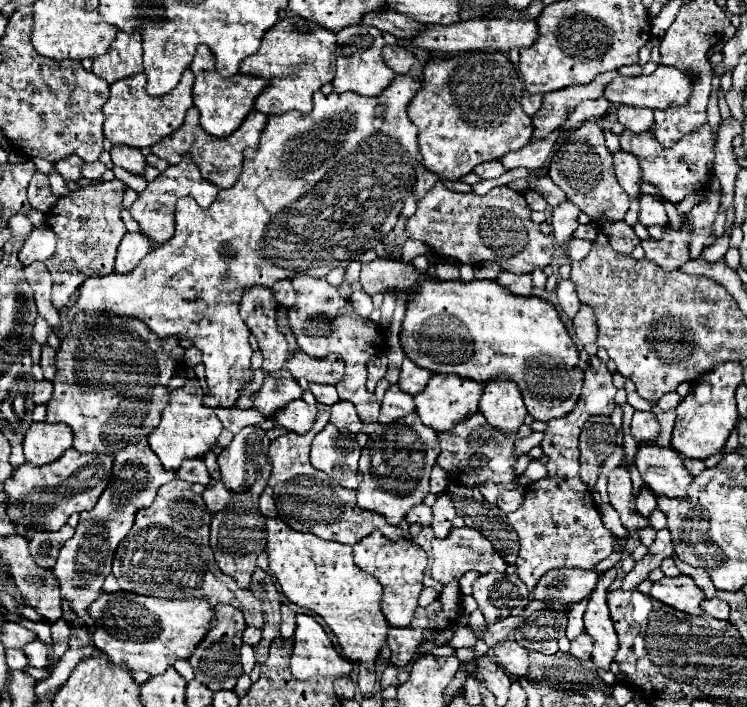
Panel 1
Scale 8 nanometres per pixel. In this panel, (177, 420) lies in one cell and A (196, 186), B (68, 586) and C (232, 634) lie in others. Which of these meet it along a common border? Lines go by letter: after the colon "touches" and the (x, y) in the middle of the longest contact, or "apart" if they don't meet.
A: apart
B: touches (158, 457)
C: apart

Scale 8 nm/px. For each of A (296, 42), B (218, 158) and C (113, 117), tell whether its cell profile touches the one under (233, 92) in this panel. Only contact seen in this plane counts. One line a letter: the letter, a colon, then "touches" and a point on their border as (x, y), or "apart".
A: touches (258, 76)
B: touches (214, 135)
C: touches (193, 84)

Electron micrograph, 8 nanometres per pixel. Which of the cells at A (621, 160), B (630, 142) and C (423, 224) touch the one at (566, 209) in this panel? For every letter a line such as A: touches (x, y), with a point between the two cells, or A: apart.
A: apart
B: apart
C: touches (554, 239)

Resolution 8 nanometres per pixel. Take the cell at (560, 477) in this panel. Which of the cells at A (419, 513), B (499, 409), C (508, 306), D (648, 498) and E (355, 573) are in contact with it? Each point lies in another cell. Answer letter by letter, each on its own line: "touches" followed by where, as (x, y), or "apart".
A: apart
B: apart
C: touches (579, 394)
D: apart
E: apart

